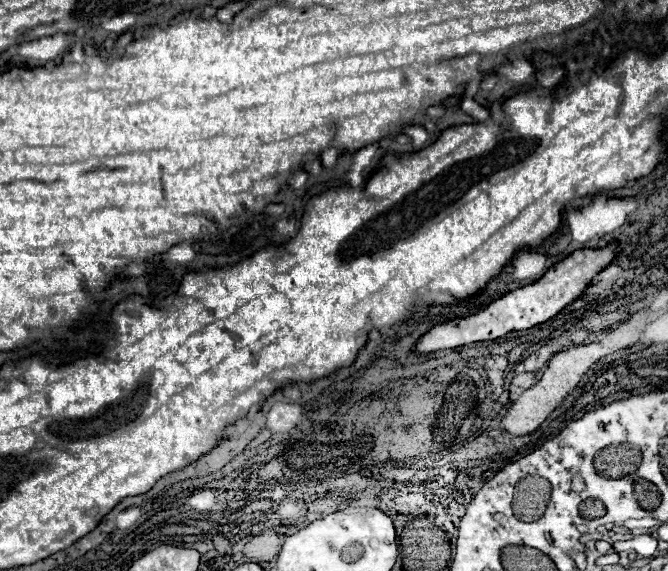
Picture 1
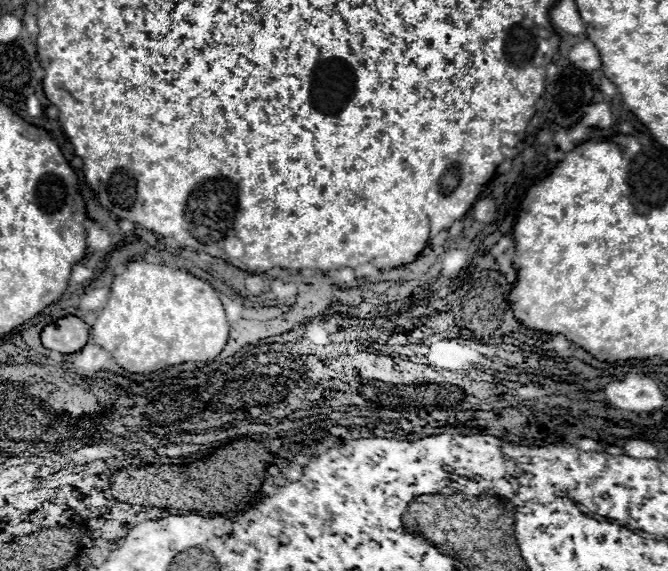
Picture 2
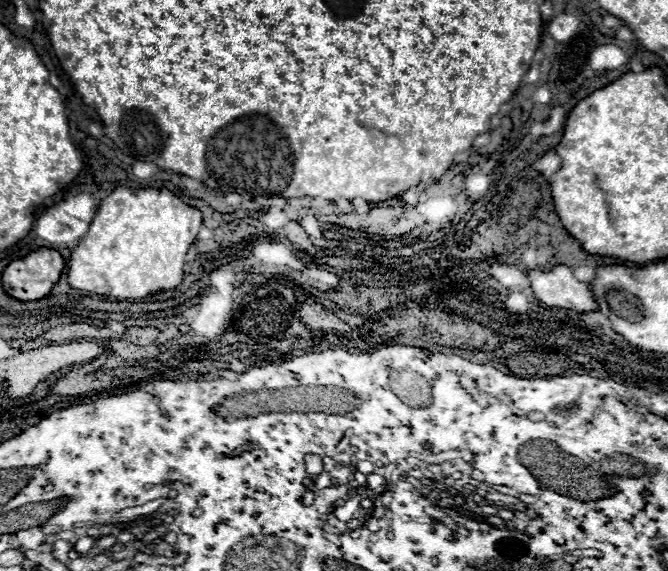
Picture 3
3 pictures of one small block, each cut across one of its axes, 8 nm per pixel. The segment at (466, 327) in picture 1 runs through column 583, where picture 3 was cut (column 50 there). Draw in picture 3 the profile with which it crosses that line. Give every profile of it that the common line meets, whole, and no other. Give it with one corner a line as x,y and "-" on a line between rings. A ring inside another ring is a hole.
40,248
22,260
14,260
2,274
2,288
10,298
34,302
46,298
64,272
60,252

